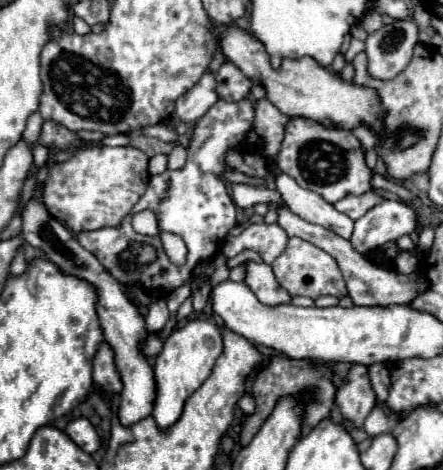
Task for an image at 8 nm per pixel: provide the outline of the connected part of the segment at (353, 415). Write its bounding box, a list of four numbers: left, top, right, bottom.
[335,364,375,426]

